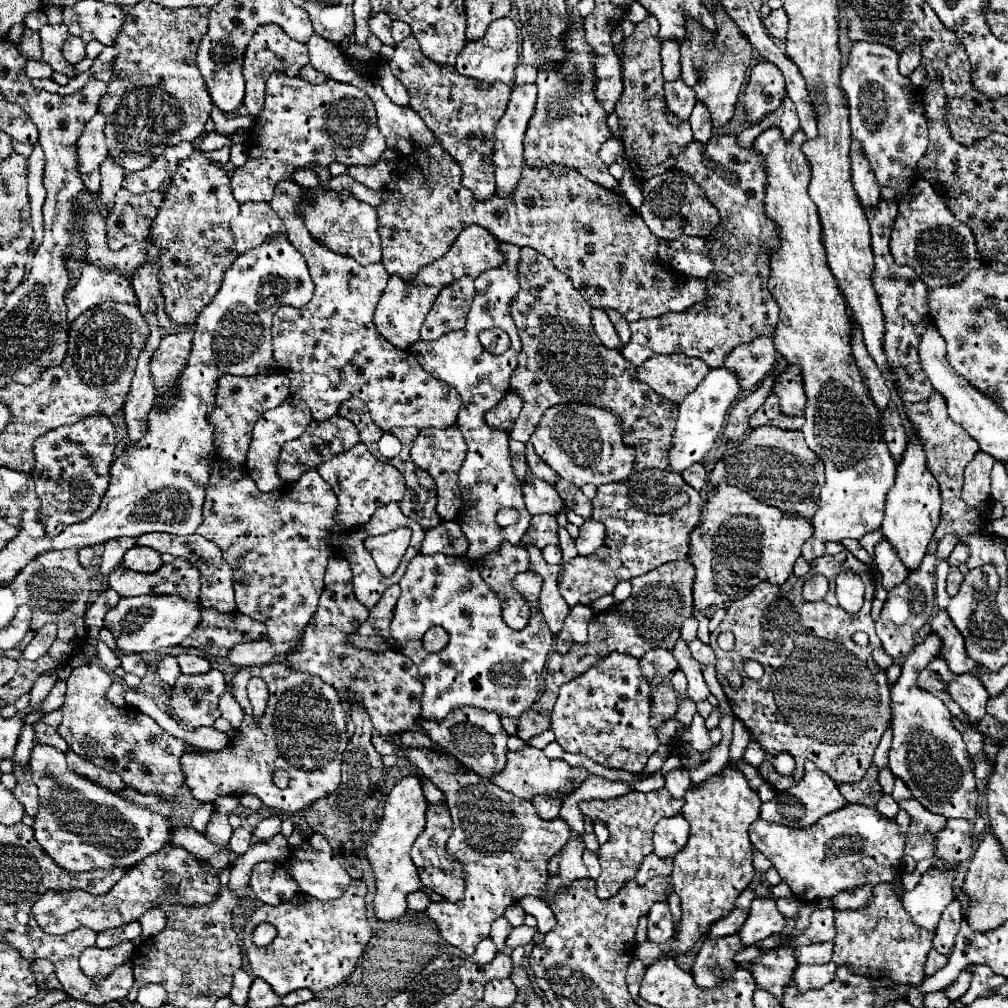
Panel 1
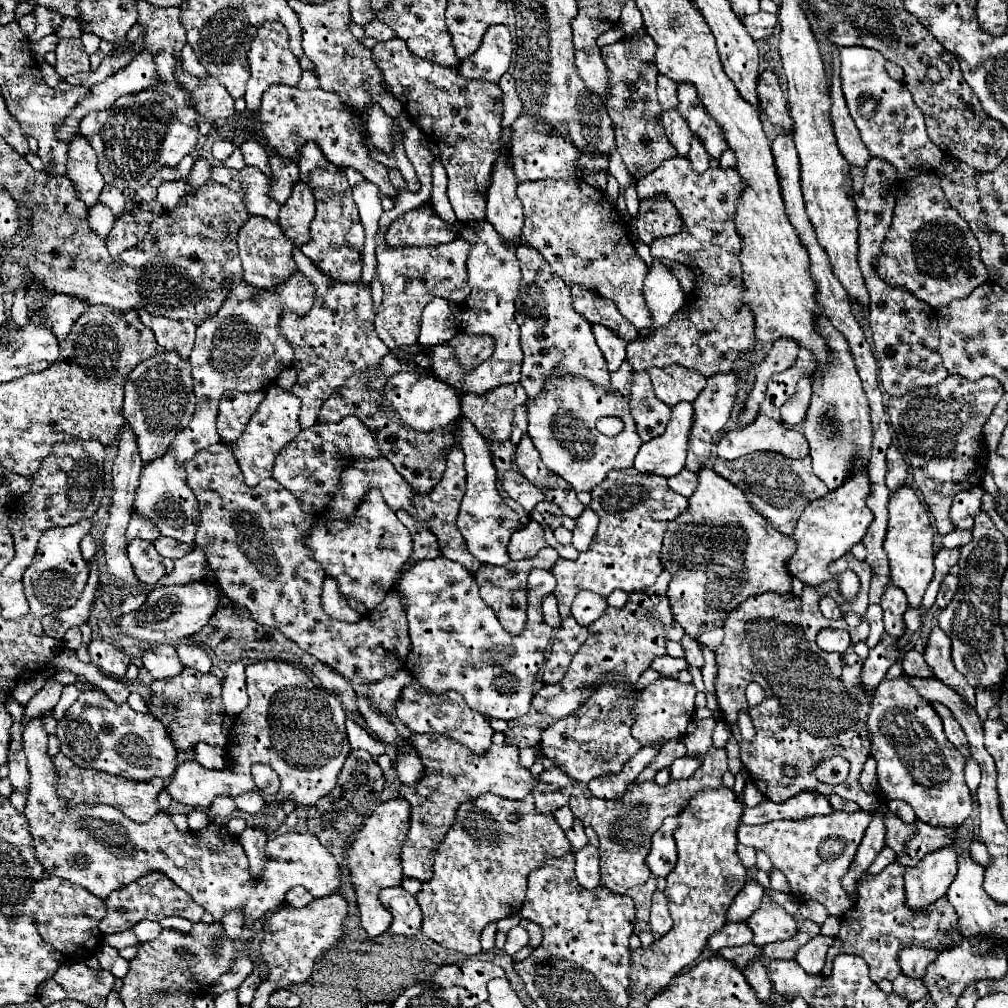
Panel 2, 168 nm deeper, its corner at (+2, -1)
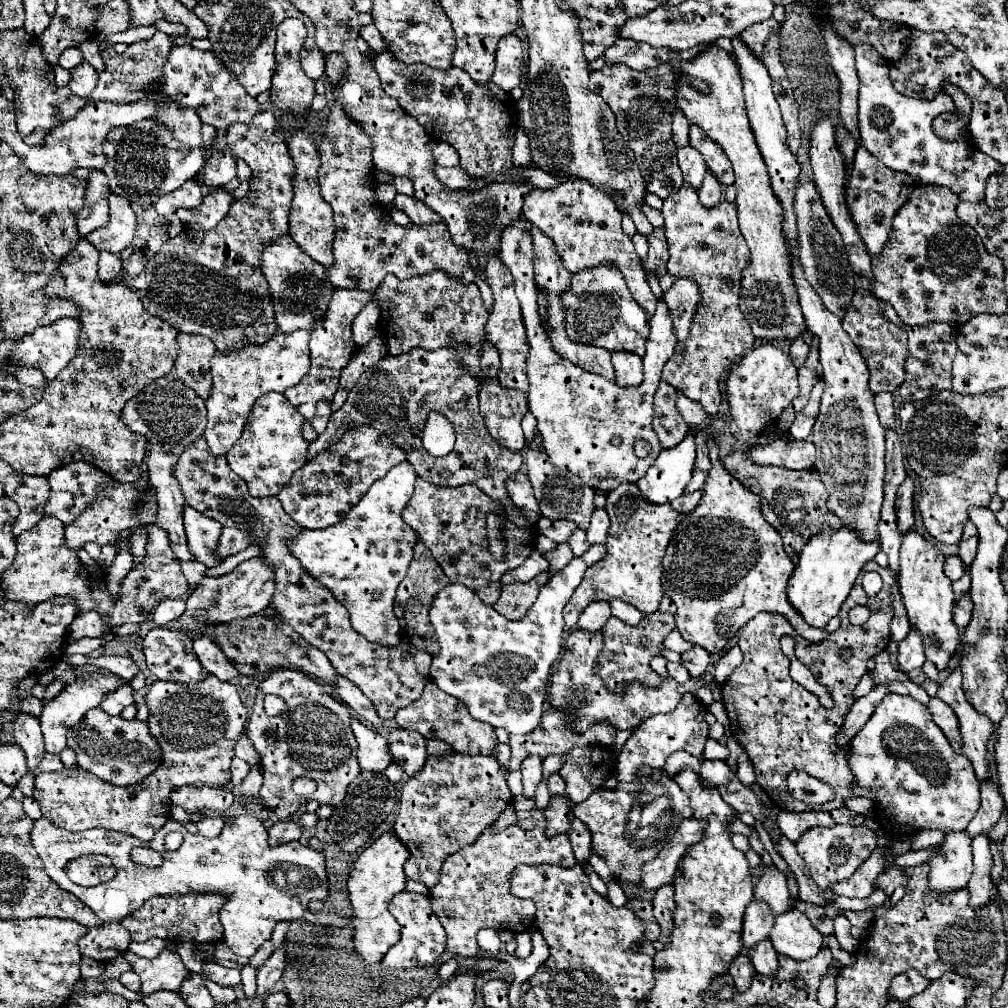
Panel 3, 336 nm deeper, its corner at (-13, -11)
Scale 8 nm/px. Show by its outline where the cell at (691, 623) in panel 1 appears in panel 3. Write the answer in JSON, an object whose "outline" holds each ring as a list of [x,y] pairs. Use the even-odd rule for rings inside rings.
{"outline":[[[674,628],[674,630],[664,638],[662,646],[664,646],[664,648],[668,648],[668,650],[674,650],[674,652],[678,652],[678,654],[686,652],[688,648],[692,648],[692,644],[686,644],[686,642],[682,640],[682,636],[680,636],[680,632],[678,632],[676,628]]]}

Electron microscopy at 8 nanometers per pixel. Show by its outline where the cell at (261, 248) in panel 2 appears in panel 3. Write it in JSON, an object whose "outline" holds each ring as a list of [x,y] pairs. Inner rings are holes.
{"outline":[[[288,234],[280,236],[270,248],[262,252],[262,272],[270,284],[274,314],[280,332],[290,334],[294,330],[308,330],[320,316],[328,312],[334,286],[328,282],[328,272],[322,264],[316,264]]]}

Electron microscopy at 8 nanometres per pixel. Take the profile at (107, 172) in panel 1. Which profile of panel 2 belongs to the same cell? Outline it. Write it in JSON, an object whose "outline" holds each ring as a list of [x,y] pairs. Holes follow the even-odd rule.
{"outline":[[[99,202],[89,208],[89,226],[91,226],[91,230],[97,230],[97,234],[101,234],[101,238],[105,238],[109,234],[113,222],[115,222],[115,216],[105,204]]]}

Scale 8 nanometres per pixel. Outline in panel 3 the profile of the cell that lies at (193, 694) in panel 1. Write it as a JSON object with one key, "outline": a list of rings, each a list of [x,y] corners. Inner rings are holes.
{"outline":[[[212,674],[198,684],[156,680],[148,686],[144,702],[150,710],[148,730],[156,736],[162,750],[158,770],[126,788],[108,784],[82,768],[38,774],[32,798],[40,804],[46,820],[70,832],[104,826],[108,830],[128,832],[140,840],[152,840],[154,832],[160,830],[170,816],[172,804],[168,796],[172,790],[188,784],[224,788],[230,782],[234,744],[244,732],[248,718],[234,684],[222,682]]]}

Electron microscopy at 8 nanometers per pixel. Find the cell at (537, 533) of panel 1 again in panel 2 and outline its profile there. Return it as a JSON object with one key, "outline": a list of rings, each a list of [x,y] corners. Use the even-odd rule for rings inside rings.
{"outline":[[[529,520],[529,524],[523,530],[517,530],[509,542],[509,556],[511,560],[523,560],[535,556],[541,548],[545,548],[547,542],[543,538],[543,528],[539,522]]]}

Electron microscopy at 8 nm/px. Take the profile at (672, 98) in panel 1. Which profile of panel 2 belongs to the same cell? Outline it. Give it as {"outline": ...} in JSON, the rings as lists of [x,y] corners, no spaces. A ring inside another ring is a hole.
{"outline":[[[677,108],[665,110],[665,114],[663,114],[663,128],[665,128],[665,134],[667,134],[669,142],[677,148],[677,152],[679,154],[687,154],[693,134],[689,130],[687,120],[679,114]]]}

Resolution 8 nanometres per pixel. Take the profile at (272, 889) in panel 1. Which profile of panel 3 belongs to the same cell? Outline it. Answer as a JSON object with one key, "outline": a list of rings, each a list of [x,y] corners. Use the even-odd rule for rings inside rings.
{"outline":[[[282,820],[282,822],[276,822],[268,832],[270,832],[270,844],[276,846],[290,840],[300,840],[302,826],[296,824],[294,820]]]}

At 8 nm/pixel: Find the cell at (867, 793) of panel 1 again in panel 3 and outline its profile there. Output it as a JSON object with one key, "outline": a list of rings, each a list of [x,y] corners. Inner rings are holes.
{"outline":[[[836,808],[836,810],[832,810],[830,812],[832,814],[832,818],[834,818],[834,822],[836,824],[862,824],[864,822],[864,818],[862,816],[858,816],[858,814],[854,814],[854,812],[850,812],[848,808]]]}

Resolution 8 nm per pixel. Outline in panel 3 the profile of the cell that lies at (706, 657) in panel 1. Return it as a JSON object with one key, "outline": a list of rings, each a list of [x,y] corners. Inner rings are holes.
{"outline":[[[692,646],[688,652],[682,654],[682,666],[688,670],[690,678],[698,678],[706,672],[710,664],[710,654],[704,652],[704,648],[700,646]]]}

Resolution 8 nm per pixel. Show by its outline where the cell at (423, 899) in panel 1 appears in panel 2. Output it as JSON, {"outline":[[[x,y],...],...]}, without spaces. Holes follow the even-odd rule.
{"outline":[[[385,888],[379,894],[385,908],[393,914],[393,924],[389,928],[391,934],[415,936],[421,928],[421,908],[417,900],[405,892],[403,888]]]}

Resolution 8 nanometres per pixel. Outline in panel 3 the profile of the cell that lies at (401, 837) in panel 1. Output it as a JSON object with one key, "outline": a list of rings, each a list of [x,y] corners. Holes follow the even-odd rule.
{"outline":[[[392,832],[380,836],[372,846],[368,846],[352,864],[348,876],[348,894],[352,902],[352,928],[354,928],[354,950],[364,958],[366,964],[378,964],[388,948],[400,938],[400,924],[388,912],[388,902],[394,894],[402,892],[406,886],[406,876],[402,864],[408,860],[408,850]]]}

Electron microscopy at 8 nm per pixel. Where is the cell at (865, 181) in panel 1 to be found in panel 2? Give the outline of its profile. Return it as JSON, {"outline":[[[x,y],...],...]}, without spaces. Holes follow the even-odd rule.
{"outline":[[[839,50],[833,52],[833,80],[831,80],[831,120],[835,128],[835,136],[839,142],[839,150],[845,156],[845,160],[851,166],[865,168],[869,162],[869,150],[865,148],[863,140],[859,138],[859,130],[847,110],[843,92],[841,92],[841,80],[839,80]]]}

